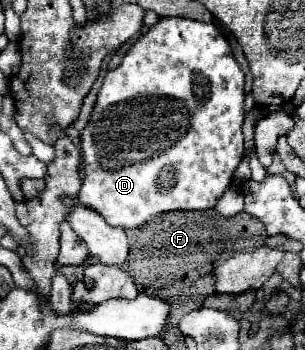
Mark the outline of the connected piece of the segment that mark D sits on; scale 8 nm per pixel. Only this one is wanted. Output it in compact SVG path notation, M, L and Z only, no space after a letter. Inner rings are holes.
M159 18L159 22L155 26L151 26L147 30L147 34L143 34L125 54L123 62L115 68L109 70L103 82L103 88L97 96L97 106L93 112L91 122L85 126L83 134L81 134L81 150L83 150L83 186L81 186L81 194L79 194L79 204L95 210L99 216L105 218L105 222L109 226L121 226L121 228L135 228L135 226L143 226L147 220L159 216L161 212L173 212L173 210L207 210L207 208L215 208L217 200L221 198L221 194L227 190L227 186L231 184L233 172L239 166L241 158L243 158L243 102L245 102L245 92L243 92L243 72L239 68L239 64L233 58L233 52L227 44L227 40L221 36L221 32L217 30L217 26L213 28L213 24L203 24L197 20L187 20L187 18ZM119 106L125 106L125 110L129 110L127 106L137 108L137 112L141 112L145 108L145 112L141 116L135 118L135 114L131 112L123 112Z

